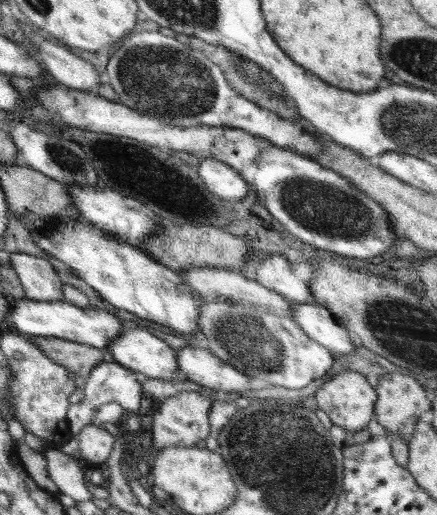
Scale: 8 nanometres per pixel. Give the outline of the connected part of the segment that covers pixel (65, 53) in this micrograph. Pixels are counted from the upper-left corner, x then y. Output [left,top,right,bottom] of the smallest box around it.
[36,41,100,92]

